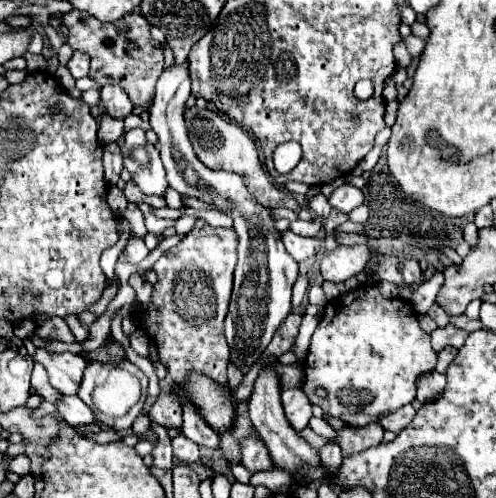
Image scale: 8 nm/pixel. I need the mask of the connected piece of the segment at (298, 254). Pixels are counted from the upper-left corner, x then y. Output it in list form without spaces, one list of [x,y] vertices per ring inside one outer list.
[[[292,230],[282,232],[282,242],[284,242],[288,254],[290,254],[294,260],[298,260],[298,262],[302,262],[302,260],[306,260],[306,258],[312,258],[314,254],[318,254],[318,252],[322,250],[322,242],[320,242],[318,238],[298,236],[298,234],[294,234]]]

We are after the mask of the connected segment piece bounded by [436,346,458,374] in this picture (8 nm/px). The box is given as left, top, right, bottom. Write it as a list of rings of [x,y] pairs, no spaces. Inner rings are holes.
[[[452,346],[444,348],[442,352],[438,352],[438,364],[436,364],[436,372],[444,374],[444,372],[446,372],[446,368],[450,366],[450,362],[454,360],[456,352],[458,352],[458,350],[456,350],[456,348],[452,348]]]

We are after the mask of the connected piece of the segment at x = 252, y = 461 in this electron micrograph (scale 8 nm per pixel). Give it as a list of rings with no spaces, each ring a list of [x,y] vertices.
[[[256,434],[242,440],[242,462],[250,472],[274,470],[270,454],[266,452],[266,446],[262,444],[262,440]]]

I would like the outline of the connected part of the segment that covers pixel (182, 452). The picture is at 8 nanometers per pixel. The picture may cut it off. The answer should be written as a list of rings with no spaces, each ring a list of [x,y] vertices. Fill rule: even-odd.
[[[178,434],[172,440],[172,450],[174,450],[174,456],[178,458],[178,462],[182,462],[182,464],[200,462],[200,448],[192,440],[186,440],[186,436],[182,436],[182,434]]]

